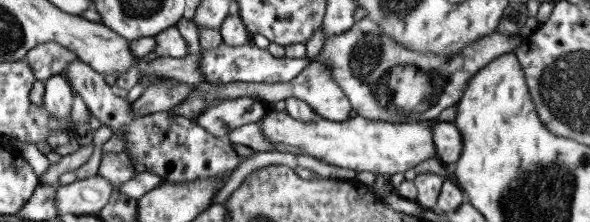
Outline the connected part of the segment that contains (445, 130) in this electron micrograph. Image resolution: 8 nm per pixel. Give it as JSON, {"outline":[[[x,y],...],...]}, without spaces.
{"outline":[[[437,122],[433,124],[431,139],[436,155],[441,162],[452,165],[459,158],[461,152],[461,135],[452,122]]]}

